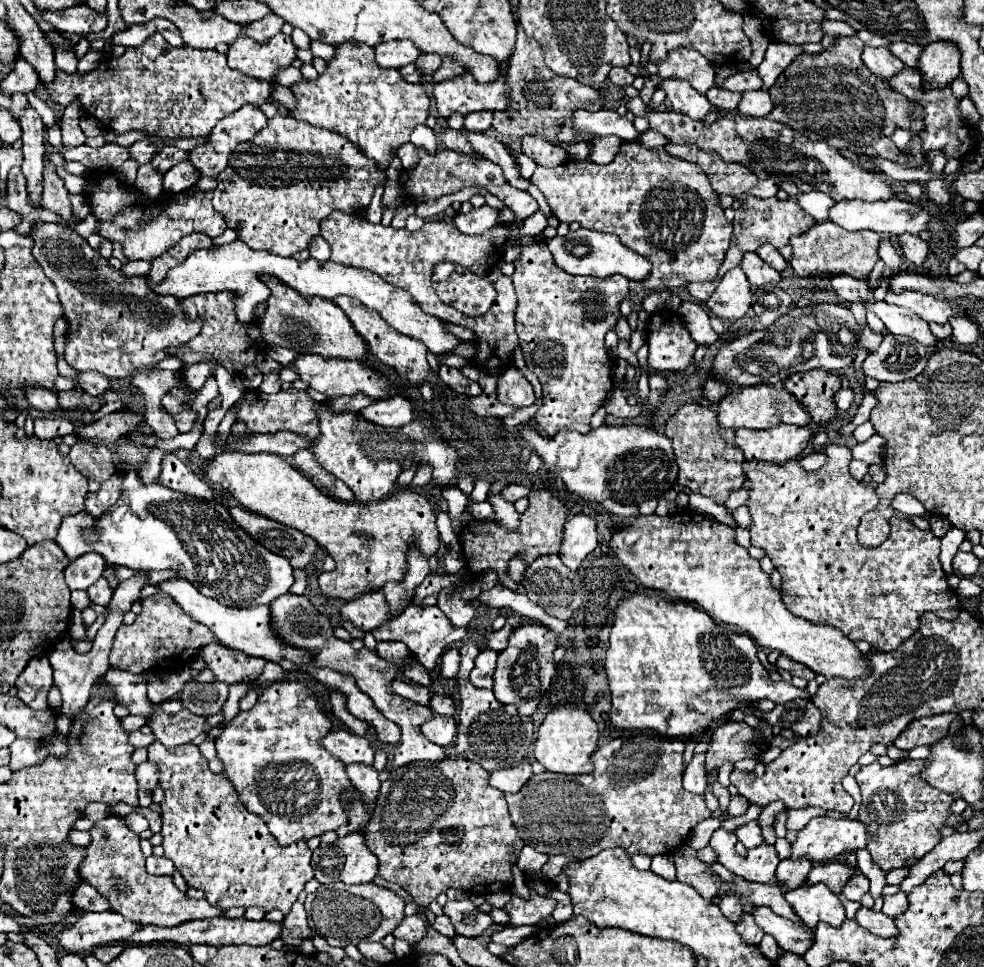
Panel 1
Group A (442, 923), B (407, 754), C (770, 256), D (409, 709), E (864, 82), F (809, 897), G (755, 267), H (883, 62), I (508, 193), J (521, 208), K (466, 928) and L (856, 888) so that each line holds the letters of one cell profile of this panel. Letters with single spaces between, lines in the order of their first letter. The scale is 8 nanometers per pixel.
A
B D
C
E
F
G
H
I J
K
L

